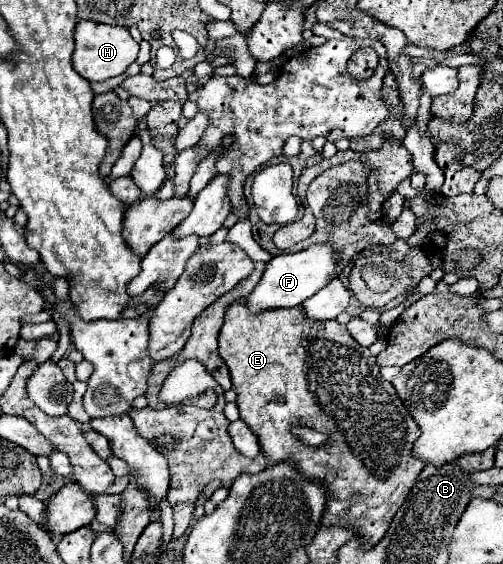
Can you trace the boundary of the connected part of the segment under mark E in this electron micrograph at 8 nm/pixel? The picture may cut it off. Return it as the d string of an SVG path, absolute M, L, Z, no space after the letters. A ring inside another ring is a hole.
M244 299L232 303L228 309L226 309L226 315L224 315L224 325L220 329L220 335L218 335L218 345L220 345L220 357L222 361L228 365L230 369L230 377L232 377L232 385L234 385L234 391L238 393L238 409L240 409L240 419L244 423L250 425L250 429L258 435L258 441L262 443L262 451L264 455L268 457L268 461L276 463L276 461L284 461L284 459L292 459L296 463L296 467L300 469L302 475L306 477L312 477L312 479L320 479L324 481L324 485L328 487L328 507L324 509L324 519L322 523L324 525L346 525L346 527L354 527L370 545L376 545L384 533L388 531L390 527L390 521L392 517L396 515L396 511L400 509L400 505L404 503L404 499L408 497L408 491L412 489L416 477L420 475L420 471L424 469L424 461L420 463L420 459L416 459L412 455L412 445L414 441L420 437L420 427L416 425L416 421L412 419L412 415L408 413L408 409L404 407L404 403L400 401L400 397L396 395L396 389L392 383L388 381L382 381L382 375L380 375L380 367L376 363L376 357L370 353L368 347L362 347L358 345L352 335L348 335L348 329L344 325L340 325L336 319L334 321L312 321L306 317L306 311L304 307L290 307L290 309L266 309L266 311L260 311L260 313L252 313L246 305ZM276 395L282 395L284 397L284 403L276 403L274 397ZM292 423L300 423L300 425L306 425L306 427L312 427L320 433L326 433L330 437L330 443L324 445L324 447L308 447L308 445L302 445L292 433L290 433L290 427Z

